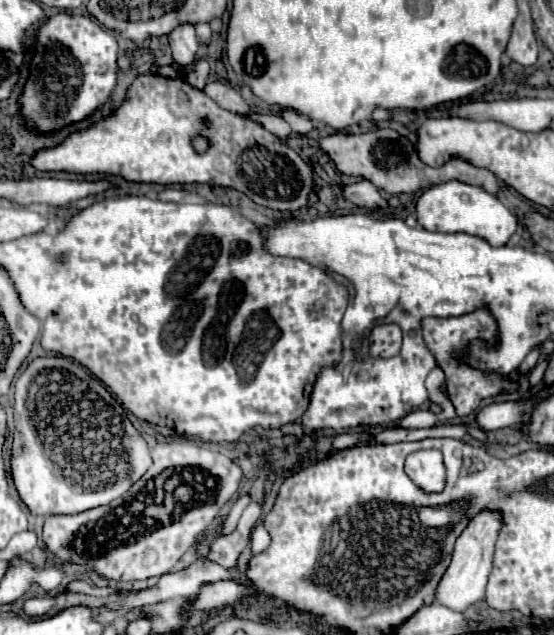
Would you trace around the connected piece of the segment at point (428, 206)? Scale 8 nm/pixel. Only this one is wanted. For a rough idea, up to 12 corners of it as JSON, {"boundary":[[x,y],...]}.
{"boundary":[[446,181],[416,203],[428,231],[470,233],[492,247],[518,223],[494,195]]}

